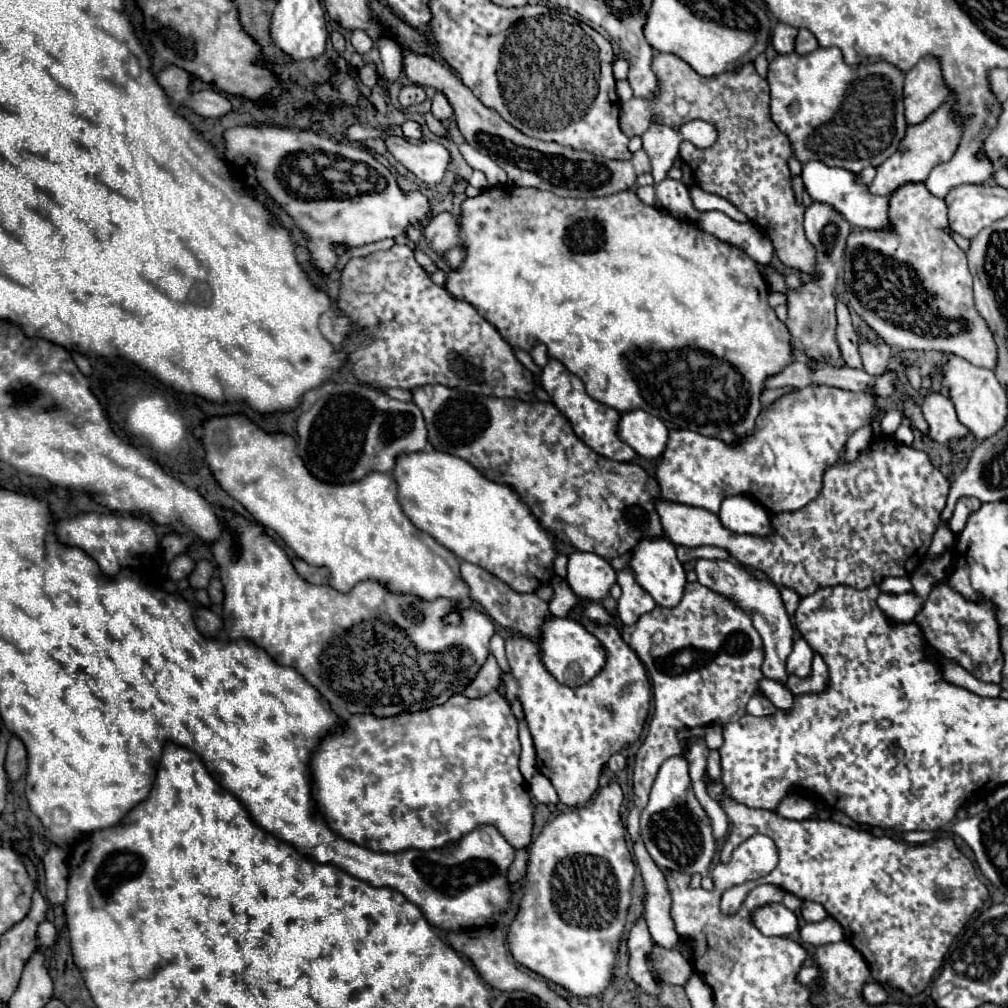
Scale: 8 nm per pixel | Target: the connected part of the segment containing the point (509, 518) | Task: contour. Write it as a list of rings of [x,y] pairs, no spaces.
[[[435,449],[399,455],[393,477],[399,487],[397,501],[411,523],[459,559],[487,569],[517,593],[533,593],[549,581],[553,537],[541,529],[529,507],[507,485],[485,479],[465,459]]]

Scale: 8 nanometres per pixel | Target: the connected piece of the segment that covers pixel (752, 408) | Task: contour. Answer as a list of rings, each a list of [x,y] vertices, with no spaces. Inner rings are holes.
[[[495,185],[483,189],[477,197],[467,197],[461,203],[457,227],[465,257],[459,269],[447,271],[445,289],[455,299],[471,303],[479,311],[479,315],[483,319],[489,319],[489,323],[493,323],[515,349],[531,353],[535,345],[543,343],[549,357],[565,363],[565,367],[583,381],[589,397],[613,407],[619,413],[643,409],[651,415],[657,415],[667,425],[667,429],[691,429],[703,435],[717,435],[725,441],[733,441],[753,431],[755,417],[763,409],[763,405],[759,403],[759,395],[763,391],[765,377],[775,375],[777,371],[781,371],[781,367],[791,363],[789,331],[767,303],[767,283],[761,277],[757,263],[753,263],[753,259],[749,259],[745,251],[729,247],[729,243],[723,243],[717,237],[699,231],[691,223],[681,223],[671,215],[665,215],[657,207],[645,205],[631,189],[597,199],[571,199],[557,197],[551,191],[541,191],[535,187],[525,189],[517,185]]]

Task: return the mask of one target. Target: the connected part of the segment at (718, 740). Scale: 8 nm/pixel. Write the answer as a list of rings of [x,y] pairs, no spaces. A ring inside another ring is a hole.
[[[709,725],[707,731],[705,731],[705,745],[713,751],[713,749],[719,749],[723,745],[723,733],[721,733],[721,727],[719,725]]]

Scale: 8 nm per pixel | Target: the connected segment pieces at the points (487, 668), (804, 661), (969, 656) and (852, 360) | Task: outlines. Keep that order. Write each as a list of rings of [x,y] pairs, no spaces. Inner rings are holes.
[[[493,655],[487,657],[487,661],[483,663],[483,667],[479,669],[477,677],[467,685],[467,689],[463,691],[467,697],[481,697],[487,695],[489,691],[497,689],[501,685],[501,667],[497,665],[497,659]]]
[[[799,637],[793,643],[793,651],[787,657],[787,673],[797,675],[797,677],[809,677],[811,659],[813,659],[813,649],[809,647],[809,643],[803,637]]]
[[[939,583],[917,613],[915,623],[921,627],[929,645],[945,659],[959,663],[973,677],[985,683],[999,683],[1003,669],[1003,655],[999,651],[999,625],[995,619],[993,603],[973,603]]]
[[[837,301],[836,303],[837,329],[836,338],[839,341],[839,347],[843,351],[843,359],[849,367],[857,369],[857,363],[861,363],[859,355],[859,337],[853,329],[850,312],[847,305]]]

